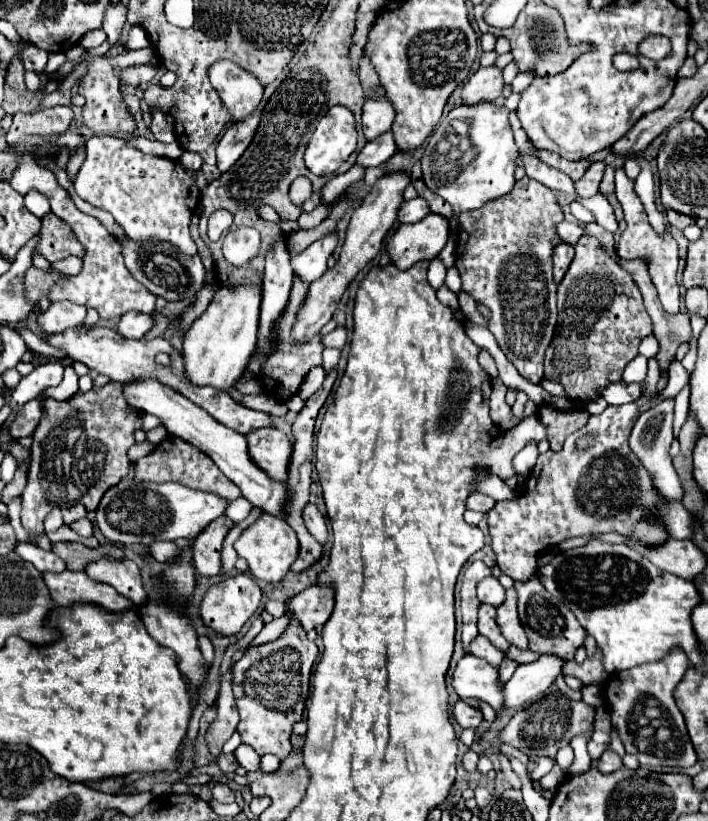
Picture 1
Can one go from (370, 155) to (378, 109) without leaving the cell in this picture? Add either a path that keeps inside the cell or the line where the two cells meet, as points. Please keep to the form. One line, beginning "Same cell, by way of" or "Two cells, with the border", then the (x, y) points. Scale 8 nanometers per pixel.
Two cells, with the border (367, 142), (375, 141), (378, 137), (383, 136), (384, 133), (391, 131)

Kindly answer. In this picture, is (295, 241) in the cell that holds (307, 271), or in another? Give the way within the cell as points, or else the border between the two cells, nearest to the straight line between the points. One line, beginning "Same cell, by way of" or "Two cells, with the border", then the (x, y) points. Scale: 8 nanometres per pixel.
Two cells, with the border (291, 256), (303, 253), (312, 243), (321, 239), (331, 230), (336, 230)

